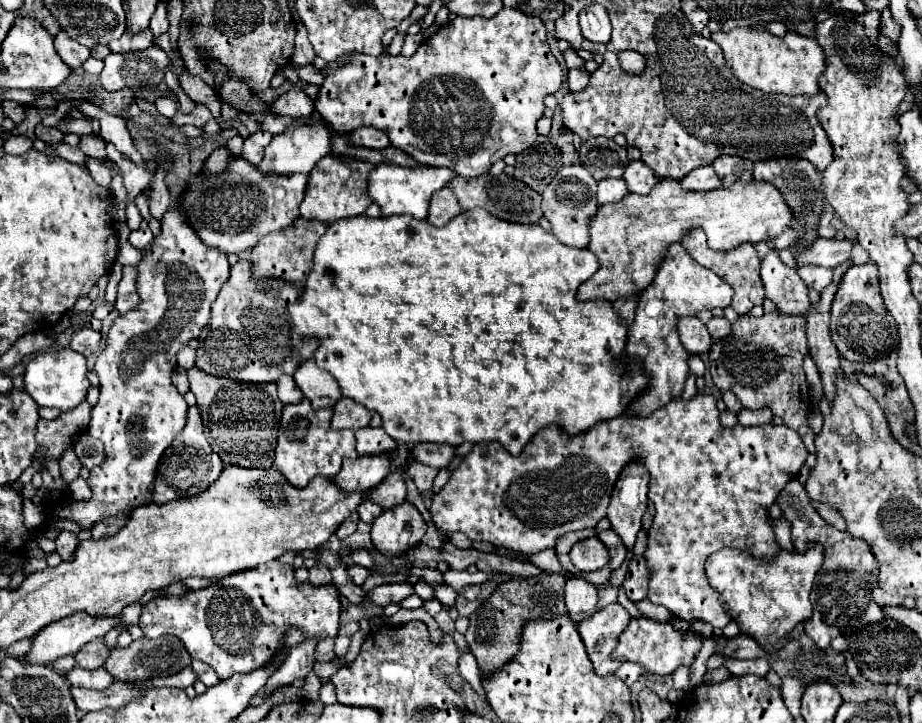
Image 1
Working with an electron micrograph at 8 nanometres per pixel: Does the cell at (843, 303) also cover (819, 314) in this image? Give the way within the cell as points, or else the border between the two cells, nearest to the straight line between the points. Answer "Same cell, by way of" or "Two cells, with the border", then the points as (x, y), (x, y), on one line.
Two cells, with the border (841, 358), (829, 332), (830, 311), (832, 301), (836, 296), (838, 285), (844, 273), (852, 265), (855, 265)

